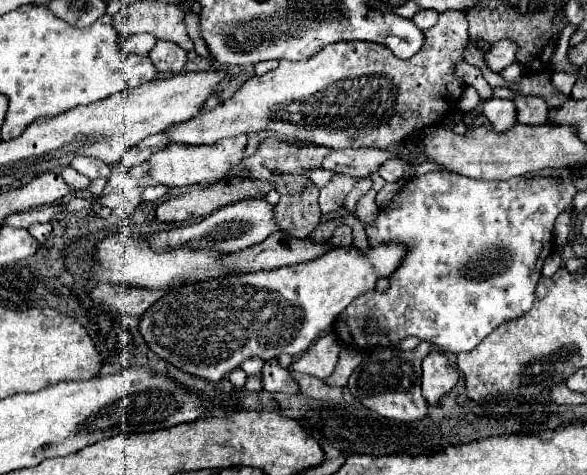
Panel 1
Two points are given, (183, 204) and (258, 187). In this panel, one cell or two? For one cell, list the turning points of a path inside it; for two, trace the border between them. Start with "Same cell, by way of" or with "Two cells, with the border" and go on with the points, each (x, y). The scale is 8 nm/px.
Same cell, by way of (220, 196)

